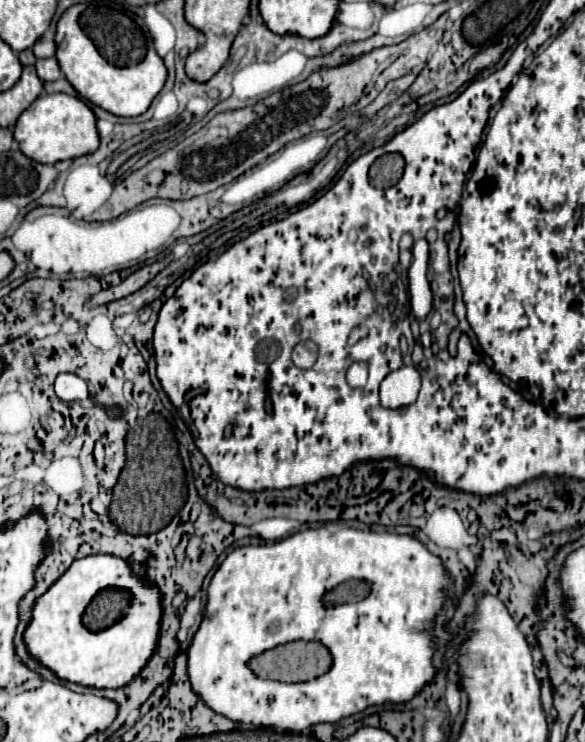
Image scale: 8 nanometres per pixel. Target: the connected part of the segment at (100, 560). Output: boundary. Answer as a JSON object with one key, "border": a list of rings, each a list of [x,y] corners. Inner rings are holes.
{"border":[[[96,554],[96,556],[86,556],[82,560],[74,560],[72,566],[40,598],[36,598],[32,608],[32,620],[24,630],[24,644],[30,656],[38,660],[44,668],[52,670],[60,680],[76,682],[90,688],[120,688],[126,686],[146,666],[146,660],[152,656],[154,644],[158,640],[160,618],[162,618],[162,608],[158,604],[158,592],[154,592],[154,586],[150,586],[148,580],[134,576],[124,560],[110,554]],[[104,588],[126,590],[130,592],[130,600],[120,620],[116,620],[110,628],[102,632],[90,632],[82,624],[82,614],[86,604]]]}

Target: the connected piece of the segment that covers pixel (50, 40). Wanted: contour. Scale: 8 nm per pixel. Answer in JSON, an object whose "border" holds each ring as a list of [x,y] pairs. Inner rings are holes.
{"border":[[[52,26],[50,30],[44,32],[44,36],[34,44],[34,54],[36,58],[50,58],[56,54],[56,42],[54,42],[54,36],[56,36],[56,28]]]}

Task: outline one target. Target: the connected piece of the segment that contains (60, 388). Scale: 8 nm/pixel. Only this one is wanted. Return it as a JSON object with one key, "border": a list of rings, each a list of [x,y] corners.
{"border":[[[58,374],[54,382],[54,391],[64,402],[88,400],[88,386],[76,374]]]}

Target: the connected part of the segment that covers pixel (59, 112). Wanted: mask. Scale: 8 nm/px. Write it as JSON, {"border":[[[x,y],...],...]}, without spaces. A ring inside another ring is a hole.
{"border":[[[42,94],[22,116],[14,128],[14,138],[20,144],[20,150],[40,164],[56,164],[60,160],[86,156],[98,150],[100,134],[96,128],[96,116],[76,96],[68,94]]]}

